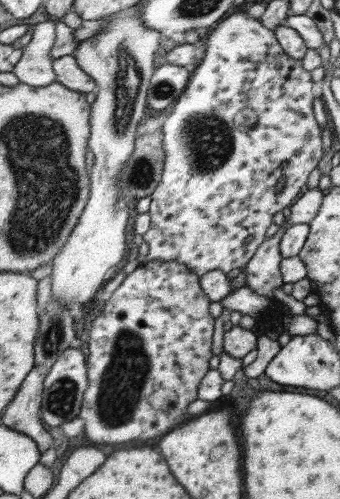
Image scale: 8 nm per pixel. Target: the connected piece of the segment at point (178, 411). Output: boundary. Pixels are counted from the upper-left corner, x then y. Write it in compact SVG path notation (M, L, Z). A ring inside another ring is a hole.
M146 261L139 265L132 273L125 276L121 285L106 299L103 303L101 313L95 317L92 322L91 331L89 331L89 355L87 355L87 375L88 387L84 393L81 410L79 411L79 419L85 421L83 439L91 439L97 443L127 443L133 439L141 439L141 441L157 441L165 436L171 429L181 426L189 418L187 407L198 399L198 389L201 381L209 369L209 359L211 359L211 342L213 335L213 327L215 327L215 318L209 312L211 300L205 294L205 291L199 285L200 276L193 273L182 263L176 261Z

